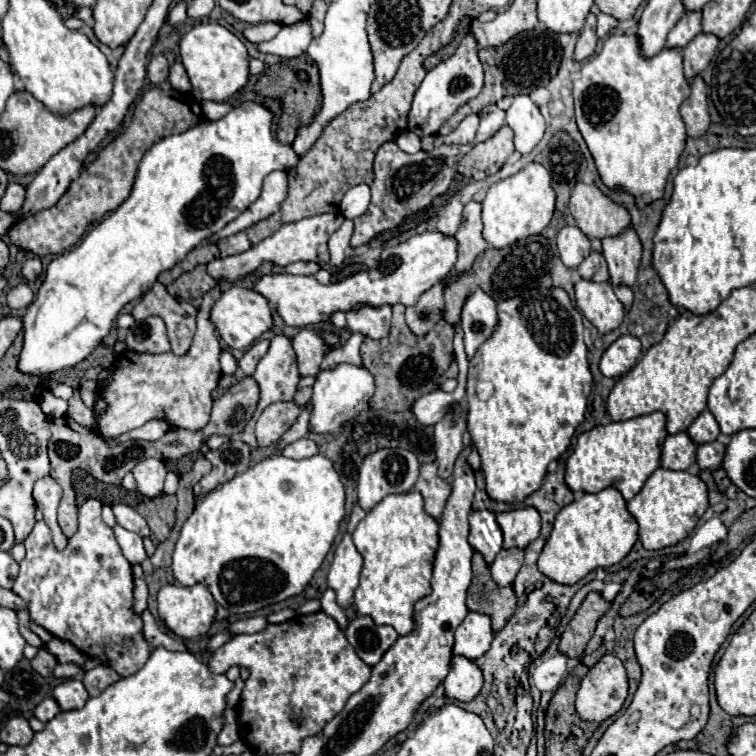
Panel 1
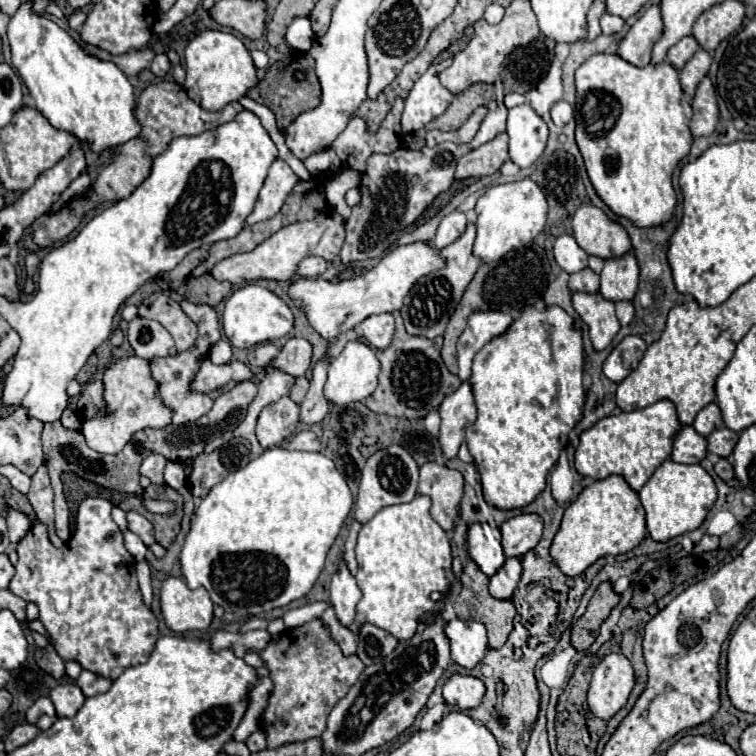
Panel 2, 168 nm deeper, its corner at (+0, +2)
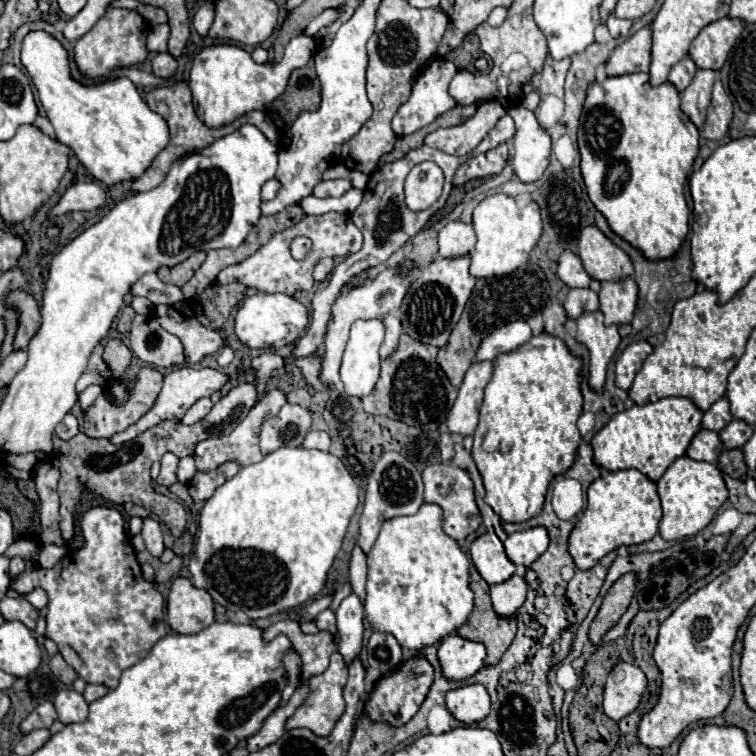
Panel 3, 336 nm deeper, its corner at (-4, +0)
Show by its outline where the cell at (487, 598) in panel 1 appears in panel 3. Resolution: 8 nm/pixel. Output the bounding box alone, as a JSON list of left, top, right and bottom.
[459,576,517,666]

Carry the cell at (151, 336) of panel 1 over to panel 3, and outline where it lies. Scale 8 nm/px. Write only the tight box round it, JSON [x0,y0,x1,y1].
[131,314,183,368]

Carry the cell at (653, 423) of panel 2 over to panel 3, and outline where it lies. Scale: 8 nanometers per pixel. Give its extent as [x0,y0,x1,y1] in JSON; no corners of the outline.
[591,398,703,480]

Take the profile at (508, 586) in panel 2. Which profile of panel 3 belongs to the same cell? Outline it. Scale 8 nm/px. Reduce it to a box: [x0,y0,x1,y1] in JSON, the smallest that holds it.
[491,576,527,618]

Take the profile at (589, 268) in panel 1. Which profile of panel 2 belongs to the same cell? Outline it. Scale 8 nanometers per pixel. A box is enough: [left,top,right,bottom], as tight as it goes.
[569,268,599,294]

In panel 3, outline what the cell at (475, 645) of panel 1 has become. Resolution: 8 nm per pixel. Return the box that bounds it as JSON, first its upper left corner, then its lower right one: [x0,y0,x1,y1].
[437,634,485,682]

